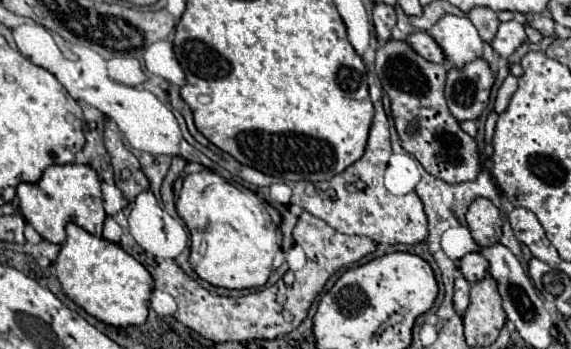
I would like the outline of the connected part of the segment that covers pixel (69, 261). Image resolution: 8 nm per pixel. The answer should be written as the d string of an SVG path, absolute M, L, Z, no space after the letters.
M67 223L67 241L55 259L55 269L65 295L95 319L113 327L143 325L147 321L153 277L117 243L95 237L75 223Z

